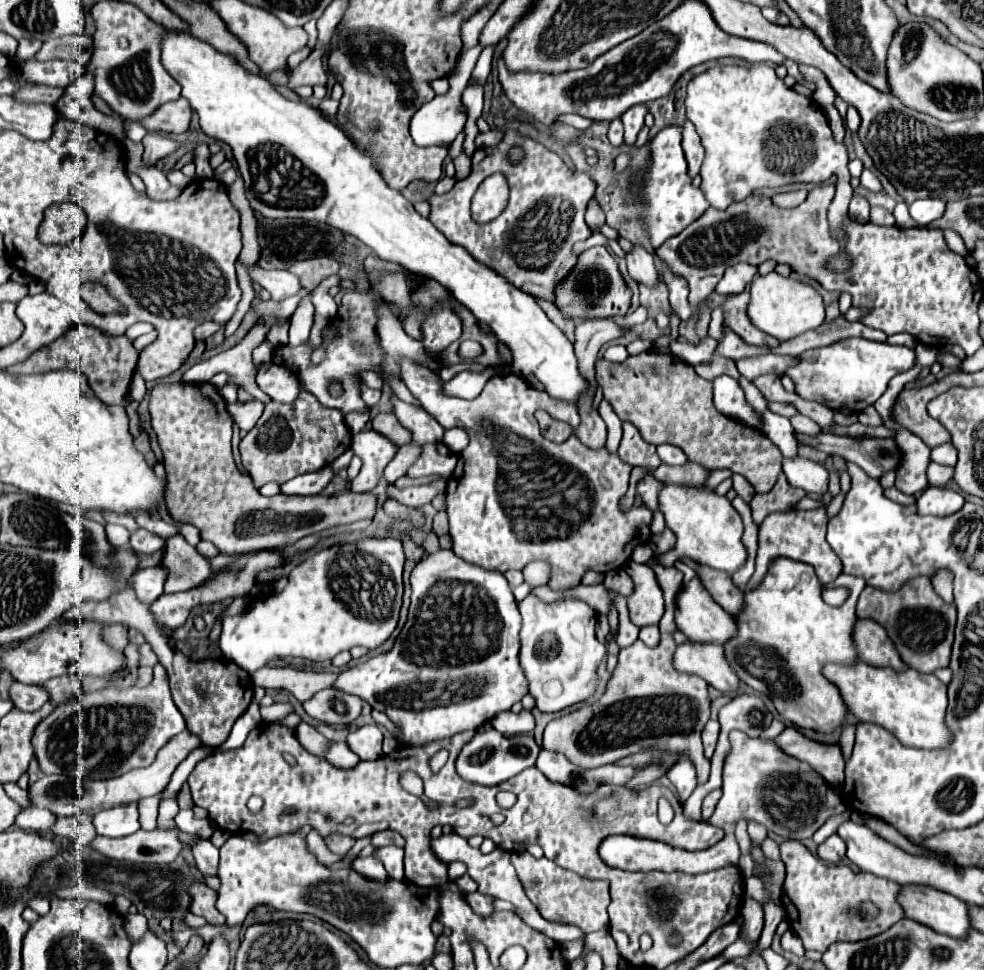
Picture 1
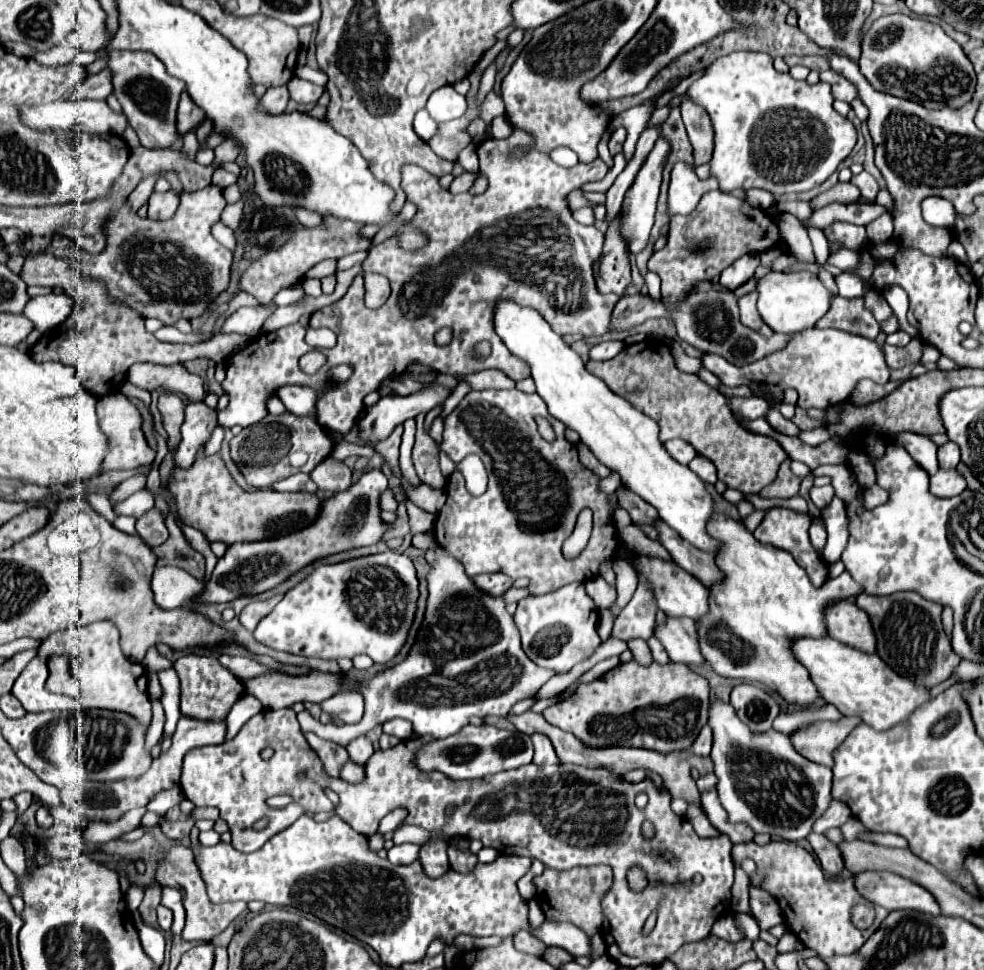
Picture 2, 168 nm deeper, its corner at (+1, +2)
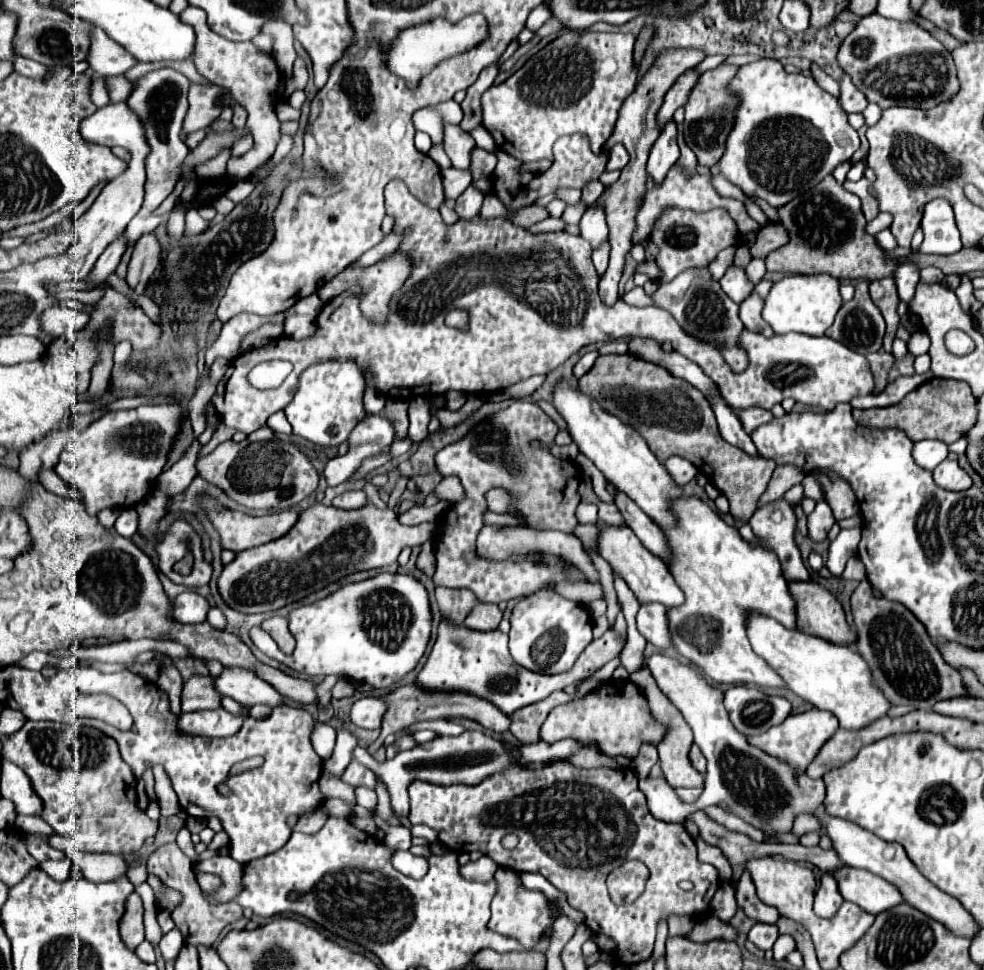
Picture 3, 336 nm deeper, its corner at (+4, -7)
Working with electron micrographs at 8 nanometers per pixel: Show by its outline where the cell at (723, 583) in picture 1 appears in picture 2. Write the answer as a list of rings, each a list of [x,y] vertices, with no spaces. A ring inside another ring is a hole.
[[[657,520],[655,530],[659,532],[659,544],[665,546],[665,550],[671,554],[673,562],[693,574],[701,580],[703,586],[711,586],[721,580],[721,570],[715,566],[713,554],[705,554],[703,550],[697,550],[695,546],[689,546],[673,528],[665,526],[661,520]]]

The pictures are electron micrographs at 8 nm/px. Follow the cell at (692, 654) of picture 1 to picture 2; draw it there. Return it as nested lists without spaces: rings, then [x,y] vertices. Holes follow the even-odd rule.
[[[665,618],[663,624],[655,624],[655,638],[665,646],[669,658],[681,664],[705,664],[699,652],[697,630],[691,618]]]

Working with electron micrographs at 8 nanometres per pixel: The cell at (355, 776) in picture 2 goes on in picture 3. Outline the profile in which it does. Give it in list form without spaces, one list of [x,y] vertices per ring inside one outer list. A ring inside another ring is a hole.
[[[356,787],[356,803],[366,807],[366,809],[374,809],[376,807],[376,793],[374,793],[374,789]]]

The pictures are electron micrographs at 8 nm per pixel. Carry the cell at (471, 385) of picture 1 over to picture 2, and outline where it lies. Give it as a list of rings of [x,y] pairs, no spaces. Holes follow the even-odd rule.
[[[441,386],[421,390],[411,396],[385,396],[375,406],[367,406],[359,420],[357,430],[359,438],[365,444],[375,444],[385,440],[397,424],[405,422],[407,418],[415,418],[417,414],[427,414],[431,408],[441,404],[449,392]]]

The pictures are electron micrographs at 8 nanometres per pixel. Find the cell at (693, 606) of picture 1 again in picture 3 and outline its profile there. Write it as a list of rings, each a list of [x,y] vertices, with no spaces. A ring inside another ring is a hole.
[[[598,521],[598,527],[600,555],[612,565],[616,573],[622,575],[622,579],[628,583],[640,603],[662,603],[668,609],[680,607],[684,603],[684,591],[674,581],[666,563],[662,563],[662,559],[658,559],[656,555],[650,555],[650,551],[640,543],[640,539],[630,531],[630,527],[608,527],[602,521]]]

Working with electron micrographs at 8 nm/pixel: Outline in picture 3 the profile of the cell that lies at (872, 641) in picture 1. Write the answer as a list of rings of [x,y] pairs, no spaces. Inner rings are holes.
[[[794,581],[794,583],[790,583],[790,589],[792,589],[792,595],[798,603],[798,629],[802,633],[816,635],[816,637],[822,637],[830,643],[846,645],[846,647],[858,639],[856,629],[846,623],[846,615],[844,615],[842,605],[838,603],[838,599],[830,591],[826,591],[820,583],[816,583],[816,581],[808,581],[808,583]]]

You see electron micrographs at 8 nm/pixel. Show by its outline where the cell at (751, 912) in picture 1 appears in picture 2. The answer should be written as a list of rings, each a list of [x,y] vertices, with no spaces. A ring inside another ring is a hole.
[[[753,886],[749,888],[749,894],[751,894],[751,910],[761,930],[769,930],[771,926],[777,926],[783,922],[781,906],[771,894]]]

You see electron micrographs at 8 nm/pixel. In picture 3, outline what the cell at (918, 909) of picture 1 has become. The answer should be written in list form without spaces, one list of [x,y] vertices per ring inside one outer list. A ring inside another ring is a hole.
[[[842,867],[842,871],[834,871],[832,875],[838,879],[838,889],[842,897],[872,915],[906,903],[898,887],[870,871]]]

